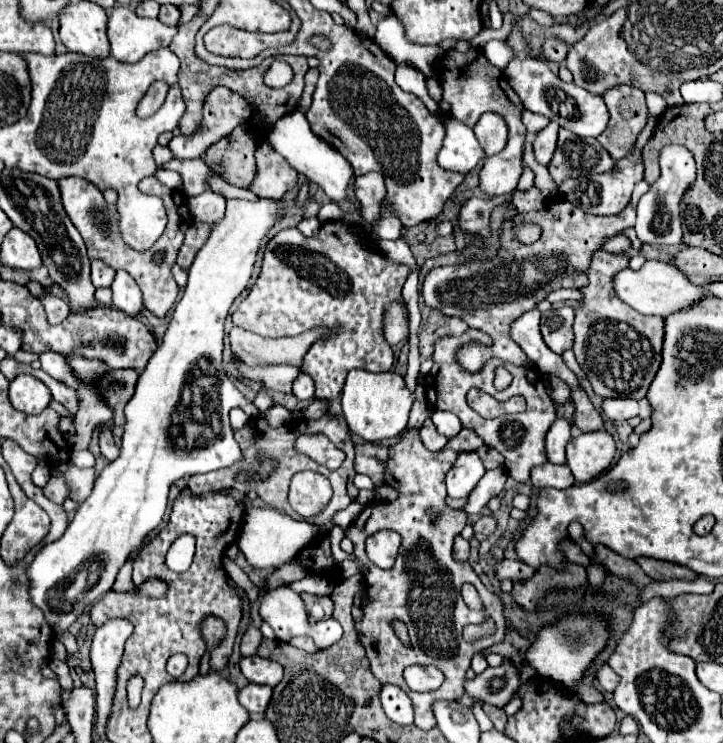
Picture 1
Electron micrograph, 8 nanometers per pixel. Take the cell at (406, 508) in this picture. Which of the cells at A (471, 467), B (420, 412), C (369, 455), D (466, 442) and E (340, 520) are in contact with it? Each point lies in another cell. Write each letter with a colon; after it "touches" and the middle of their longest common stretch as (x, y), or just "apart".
A: touches (446, 475)
B: touches (412, 429)
C: touches (387, 465)
D: touches (451, 449)
E: touches (356, 517)

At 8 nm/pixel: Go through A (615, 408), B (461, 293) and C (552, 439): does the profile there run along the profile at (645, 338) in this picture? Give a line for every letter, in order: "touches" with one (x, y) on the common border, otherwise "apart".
A: touches (622, 398)
B: touches (588, 269)
C: apart

